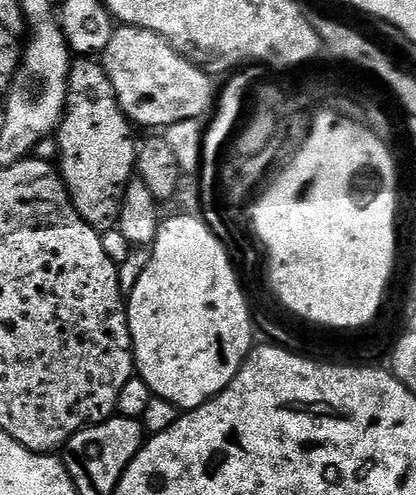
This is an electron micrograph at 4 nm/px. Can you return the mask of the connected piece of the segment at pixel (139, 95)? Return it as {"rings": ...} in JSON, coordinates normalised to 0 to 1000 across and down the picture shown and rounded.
{"rings":[[[288,53],[276,59],[272,73],[264,77],[262,91],[255,93],[245,107],[245,127],[250,139],[255,141],[255,149],[264,158],[264,166],[274,174],[274,190],[284,198],[284,206],[288,208],[288,218],[296,222],[300,234],[308,236],[310,244],[320,253],[334,255],[339,251],[346,259],[365,259],[356,263],[392,263],[397,259],[406,259],[411,251],[425,251],[428,246],[438,246],[440,242],[476,242],[483,240],[493,230],[490,224],[507,220],[514,210],[514,190],[510,198],[510,162],[512,156],[502,152],[502,147],[493,145],[488,137],[476,129],[462,127],[459,121],[450,121],[450,117],[438,111],[435,105],[423,105],[413,99],[411,89],[404,87],[399,77],[389,77],[380,69],[370,69],[361,61],[351,61],[349,57],[320,57],[315,53]]]}

